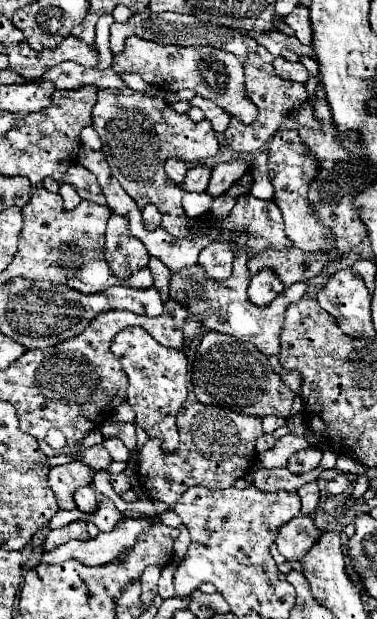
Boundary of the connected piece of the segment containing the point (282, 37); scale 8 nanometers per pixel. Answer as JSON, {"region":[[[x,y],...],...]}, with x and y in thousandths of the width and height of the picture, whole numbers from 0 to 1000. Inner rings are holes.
{"region":[[[668,48],[663,58],[668,58],[690,74],[700,74],[721,90],[743,90],[743,84],[748,84],[753,78],[785,84],[790,90],[801,90],[801,87],[828,90],[822,74],[796,71],[790,61],[780,61],[780,58],[759,58],[759,55],[737,52],[737,48],[716,48],[716,52],[674,52],[674,48]]]}

